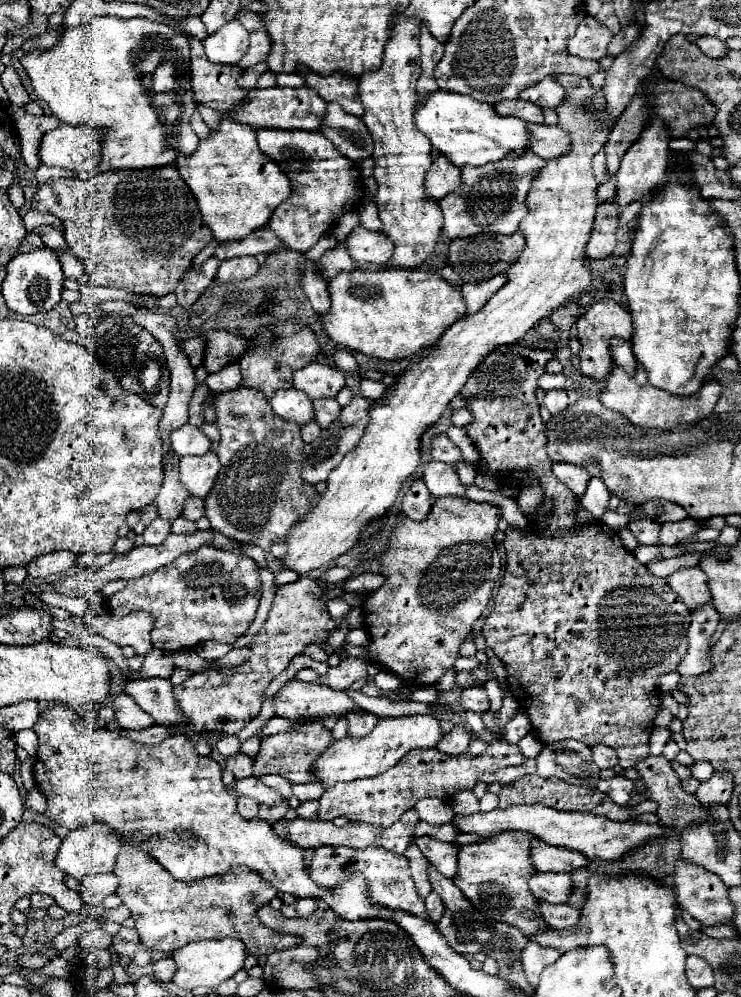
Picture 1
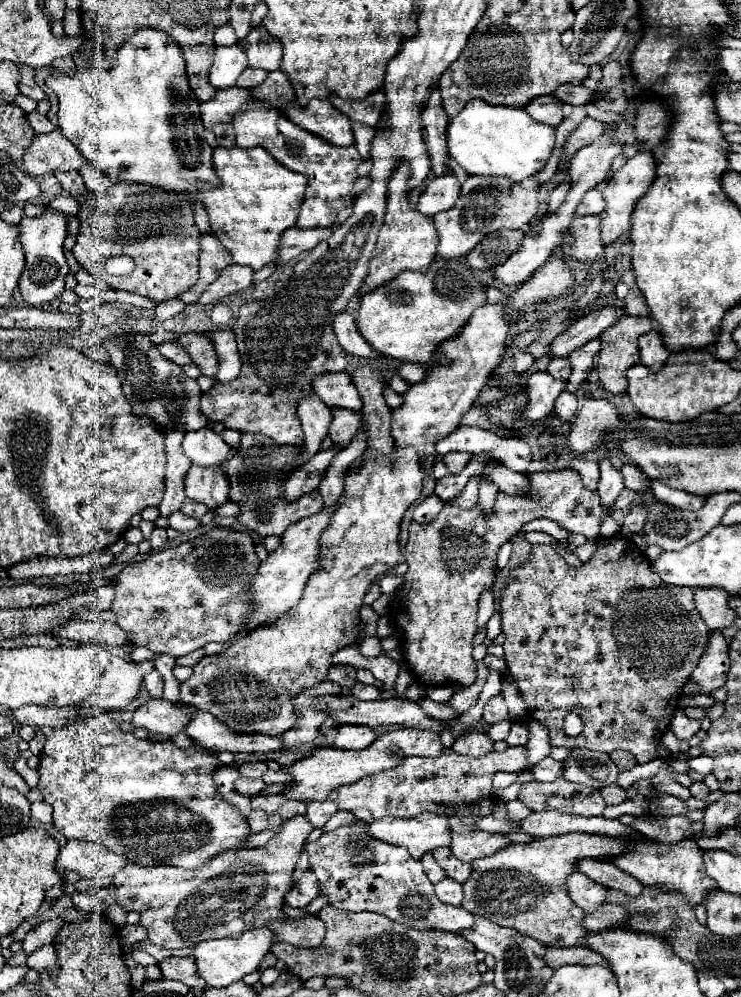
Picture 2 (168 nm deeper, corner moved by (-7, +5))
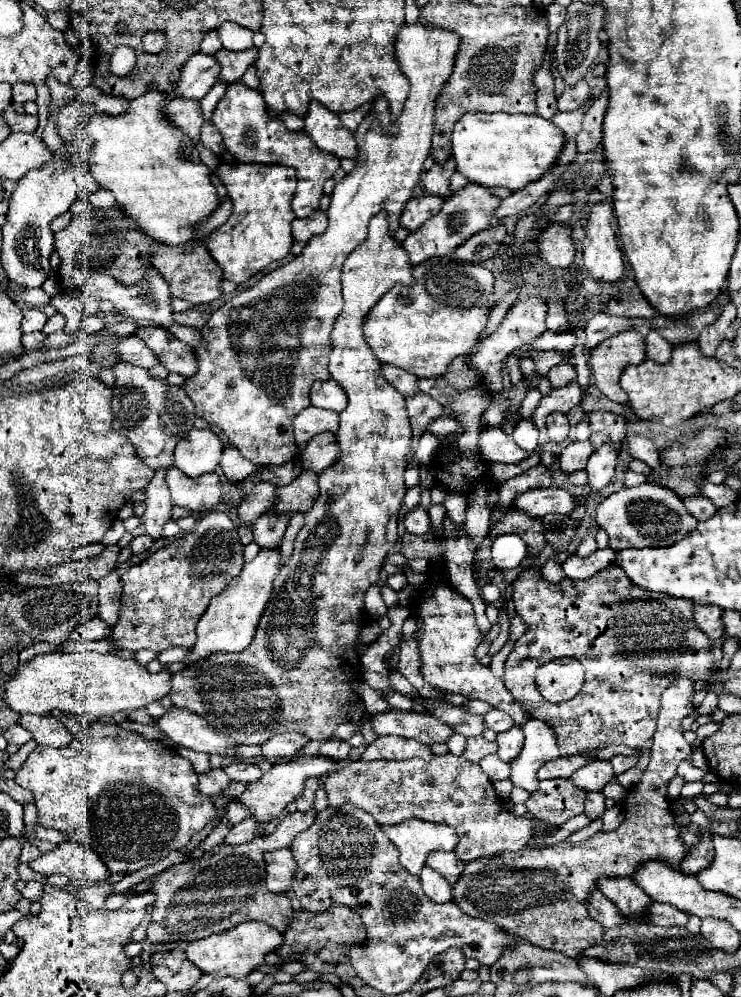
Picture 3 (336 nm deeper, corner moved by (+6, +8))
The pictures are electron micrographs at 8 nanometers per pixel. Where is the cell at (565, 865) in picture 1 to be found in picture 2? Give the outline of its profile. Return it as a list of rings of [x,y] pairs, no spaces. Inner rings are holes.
[[[582,859],[578,861],[576,867],[580,873],[588,875],[590,879],[598,881],[604,887],[612,887],[612,889],[620,889],[630,897],[636,897],[642,893],[642,883],[638,879],[634,879],[632,875],[624,873],[622,869],[614,867],[608,861],[600,861],[600,859]]]

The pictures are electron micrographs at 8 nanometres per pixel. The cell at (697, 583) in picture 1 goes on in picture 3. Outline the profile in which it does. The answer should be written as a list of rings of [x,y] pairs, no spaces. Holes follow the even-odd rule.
[[[705,606],[705,608],[695,608],[695,624],[697,628],[713,642],[723,638],[723,622],[721,622],[721,608],[717,606]]]

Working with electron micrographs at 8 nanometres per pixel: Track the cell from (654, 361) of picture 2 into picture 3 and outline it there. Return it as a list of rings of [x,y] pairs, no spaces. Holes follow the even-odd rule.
[[[649,332],[645,336],[645,344],[647,344],[647,358],[659,362],[659,364],[667,364],[671,360],[671,350],[673,344],[669,344],[663,336],[659,336],[657,332]]]

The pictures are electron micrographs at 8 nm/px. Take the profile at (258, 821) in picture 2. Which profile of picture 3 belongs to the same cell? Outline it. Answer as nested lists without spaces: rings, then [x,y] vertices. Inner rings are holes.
[[[245,818],[241,824],[233,826],[229,830],[229,834],[225,836],[223,844],[243,844],[243,842],[249,842],[255,838],[255,832],[257,832],[257,824],[253,824],[253,820]]]

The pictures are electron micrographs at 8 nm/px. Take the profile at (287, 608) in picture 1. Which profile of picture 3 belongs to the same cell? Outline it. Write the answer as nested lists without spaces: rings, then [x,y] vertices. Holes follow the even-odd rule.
[[[379,212],[371,220],[367,240],[347,256],[341,272],[345,306],[333,328],[333,350],[329,358],[329,372],[349,398],[347,408],[341,412],[341,426],[337,432],[341,454],[331,468],[319,474],[319,498],[305,514],[303,526],[295,538],[293,556],[277,574],[281,584],[285,584],[285,580],[293,580],[293,584],[301,584],[305,592],[273,592],[257,626],[253,644],[245,652],[213,656],[213,660],[207,660],[205,664],[193,664],[193,668],[183,668],[181,672],[173,674],[173,690],[169,694],[173,704],[203,716],[217,730],[229,732],[229,736],[233,736],[233,740],[239,744],[263,744],[275,734],[283,734],[287,730],[305,732],[311,736],[311,740],[331,740],[335,738],[335,726],[349,722],[349,706],[363,698],[357,688],[361,682],[361,620],[369,618],[363,596],[367,588],[379,580],[381,564],[387,552],[399,540],[397,520],[403,496],[407,492],[403,482],[405,456],[411,446],[411,426],[405,410],[405,398],[383,378],[381,362],[367,346],[363,336],[363,318],[371,312],[377,300],[381,300],[381,296],[395,284],[415,284],[409,268],[409,256],[393,240],[393,236],[389,236],[387,218],[383,218],[383,214],[385,212]],[[231,678],[237,678],[237,688],[225,688]]]

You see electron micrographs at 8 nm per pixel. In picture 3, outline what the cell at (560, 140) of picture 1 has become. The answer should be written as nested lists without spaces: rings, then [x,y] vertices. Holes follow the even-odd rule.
[[[605,90],[593,100],[593,106],[585,112],[583,130],[577,136],[577,150],[579,152],[589,152],[599,146],[599,142],[603,138],[601,124],[603,124],[603,116],[607,110],[607,100],[609,100],[609,92]]]

